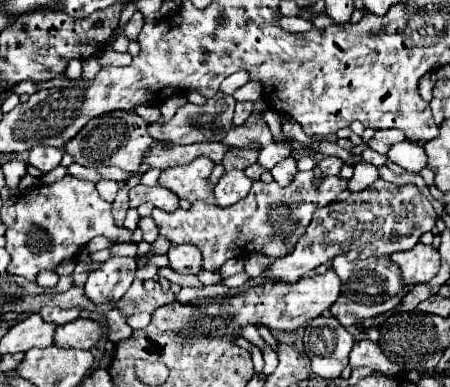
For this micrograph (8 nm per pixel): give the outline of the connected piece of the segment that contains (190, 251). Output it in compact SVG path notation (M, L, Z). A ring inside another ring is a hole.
M193 244L171 246L167 256L169 256L169 266L175 272L197 274L201 270L201 252Z

